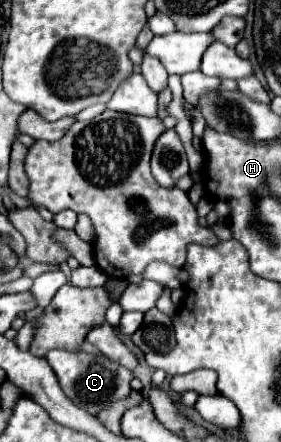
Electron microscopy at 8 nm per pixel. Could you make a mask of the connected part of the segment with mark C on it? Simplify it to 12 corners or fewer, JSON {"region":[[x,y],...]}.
{"region":[[46,354],[64,394],[98,414],[132,372],[102,354]]}

